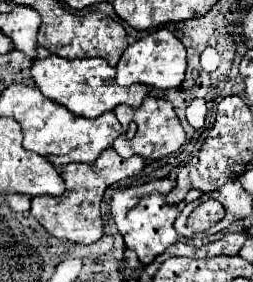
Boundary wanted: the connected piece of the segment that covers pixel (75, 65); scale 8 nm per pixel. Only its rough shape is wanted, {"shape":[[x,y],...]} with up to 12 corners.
{"shape":[[37,48],[33,80],[73,114],[141,106],[103,58],[65,60]]}

